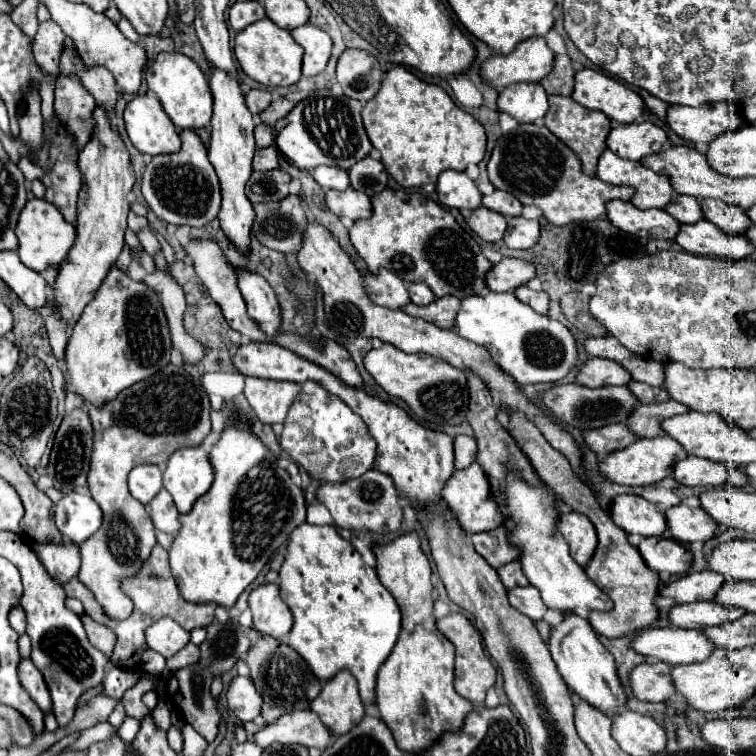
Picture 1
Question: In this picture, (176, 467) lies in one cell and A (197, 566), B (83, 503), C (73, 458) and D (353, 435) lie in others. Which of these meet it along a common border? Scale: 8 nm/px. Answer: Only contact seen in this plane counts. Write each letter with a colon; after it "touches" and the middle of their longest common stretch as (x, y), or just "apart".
A: touches (209, 486)
B: apart
C: apart
D: apart

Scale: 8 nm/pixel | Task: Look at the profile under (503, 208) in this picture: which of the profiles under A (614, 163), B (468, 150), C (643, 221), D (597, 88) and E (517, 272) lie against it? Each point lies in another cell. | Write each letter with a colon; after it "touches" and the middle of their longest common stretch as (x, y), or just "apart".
A: apart
B: apart
C: apart
D: apart
E: apart

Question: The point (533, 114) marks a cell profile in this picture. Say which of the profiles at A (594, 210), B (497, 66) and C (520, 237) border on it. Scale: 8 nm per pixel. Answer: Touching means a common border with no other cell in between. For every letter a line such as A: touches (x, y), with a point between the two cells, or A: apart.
A: touches (530, 122)
B: touches (519, 82)
C: apart

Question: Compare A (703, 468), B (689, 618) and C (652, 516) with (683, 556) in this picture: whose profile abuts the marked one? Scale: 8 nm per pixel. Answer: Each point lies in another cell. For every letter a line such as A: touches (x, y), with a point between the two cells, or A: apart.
A: apart
B: apart
C: touches (653, 535)

